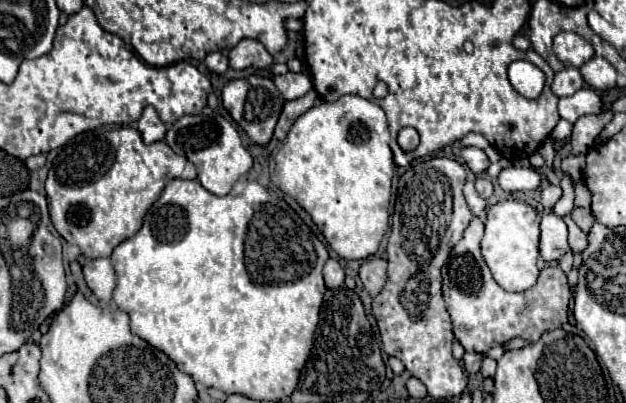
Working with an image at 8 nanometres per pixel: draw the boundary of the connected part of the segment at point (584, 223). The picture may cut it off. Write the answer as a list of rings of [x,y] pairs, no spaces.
[[[575,208],[573,212],[571,212],[571,218],[573,218],[573,222],[583,230],[583,232],[587,232],[589,228],[591,228],[591,224],[593,224],[593,212],[589,210],[589,208]]]

